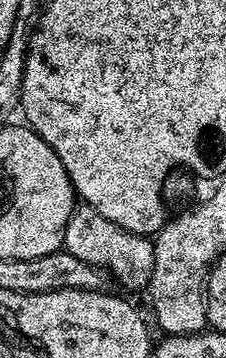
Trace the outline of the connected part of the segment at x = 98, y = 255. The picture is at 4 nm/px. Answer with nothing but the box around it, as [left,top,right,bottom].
[63,204,155,291]

